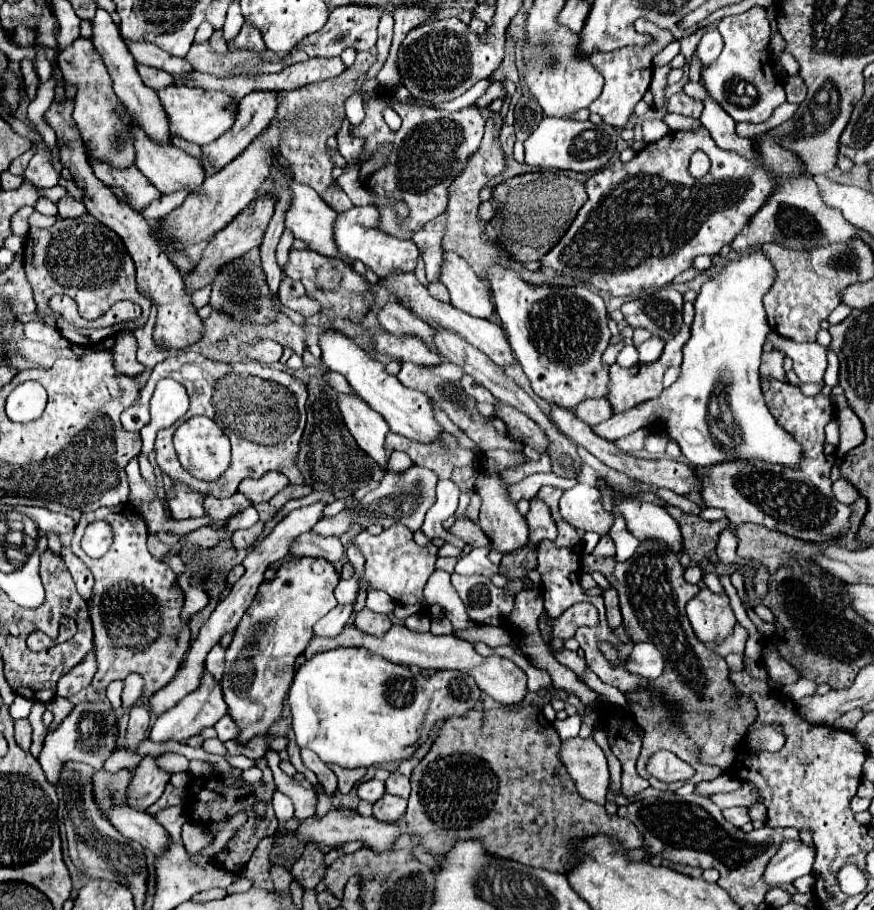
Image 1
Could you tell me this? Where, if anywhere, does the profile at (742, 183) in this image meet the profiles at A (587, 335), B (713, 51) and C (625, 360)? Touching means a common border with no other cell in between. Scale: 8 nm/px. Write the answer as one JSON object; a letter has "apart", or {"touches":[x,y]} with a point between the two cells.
{"A":{"touches":[586,286]},"B":"apart","C":"apart"}

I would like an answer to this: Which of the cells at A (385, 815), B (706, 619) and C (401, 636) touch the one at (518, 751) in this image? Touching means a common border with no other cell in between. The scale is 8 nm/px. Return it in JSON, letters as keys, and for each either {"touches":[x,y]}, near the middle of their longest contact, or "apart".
{"A":{"touches":[405,810]},"B":"apart","C":{"touches":[511,704]}}

